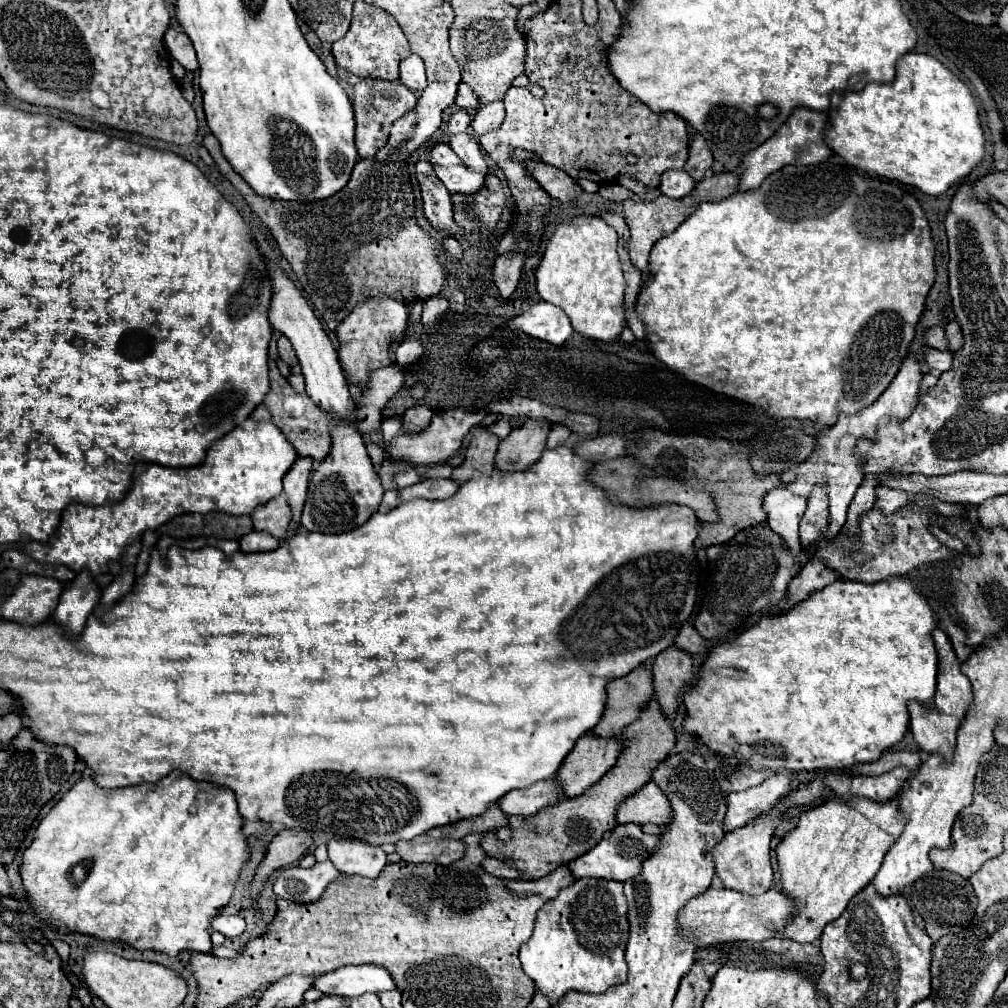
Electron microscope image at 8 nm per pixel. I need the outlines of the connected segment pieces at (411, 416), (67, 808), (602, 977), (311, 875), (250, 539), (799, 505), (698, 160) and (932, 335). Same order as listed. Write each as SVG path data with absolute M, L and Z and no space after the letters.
M413 406L403 414L403 430L407 430L409 434L423 432L423 430L427 430L431 416L433 416L433 412L427 406Z
M181 770L169 772L165 778L161 778L155 784L139 784L139 786L113 788L113 790L97 786L95 776L87 776L77 780L73 788L63 794L63 798L51 808L51 812L37 826L35 840L23 854L21 878L23 878L23 888L27 890L29 902L37 912L37 916L57 926L61 932L81 932L101 940L121 940L135 946L137 950L159 950L159 952L167 952L169 956L175 956L183 948L187 948L189 952L213 954L213 944L209 938L211 918L217 914L221 906L227 906L227 902L231 900L239 874L245 862L249 860L249 854L251 852L249 852L247 836L243 834L243 816L237 810L237 800L233 790L227 786L193 780Z
M579 878L537 912L533 936L521 946L519 960L537 990L547 996L551 1006L557 1006L571 990L599 994L627 982L627 962L623 956L627 934L623 884L615 880Z
M319 844L313 850L313 854L317 858L317 864L311 868L301 868L301 866L283 868L277 882L273 884L273 890L279 898L285 898L297 904L311 904L323 896L323 892L331 882L335 880L349 882L347 878L341 878L345 874L335 870L335 866L327 860L327 844Z
M249 532L241 538L241 552L269 552L275 550L281 542L263 532Z
M771 490L763 500L763 510L767 512L767 522L773 532L781 534L789 546L789 552L797 558L801 554L799 542L799 522L805 514L807 500L803 496L791 494L789 490Z
M695 132L693 136L693 142L691 142L691 150L689 150L689 158L685 162L685 170L695 178L695 180L701 180L705 176L705 172L711 168L713 164L713 156L711 156L711 150L707 148L707 142L705 138Z
M933 326L927 330L925 334L925 340L931 348L939 348L939 350L947 350L949 348L949 342L947 342L947 336L945 336L945 330L941 326Z

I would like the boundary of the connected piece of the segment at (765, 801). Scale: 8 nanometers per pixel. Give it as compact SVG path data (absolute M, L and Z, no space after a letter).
M777 772L769 776L765 782L761 782L759 786L753 786L745 792L729 794L723 828L727 832L737 830L757 814L771 810L777 804L777 800L781 800L791 792L793 782L797 782L797 776L793 772Z

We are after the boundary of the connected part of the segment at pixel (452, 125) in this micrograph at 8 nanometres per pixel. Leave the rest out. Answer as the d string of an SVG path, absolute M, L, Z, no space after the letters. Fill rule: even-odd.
M459 110L453 112L449 118L449 134L459 134L459 132L467 132L471 124L471 114L467 110Z

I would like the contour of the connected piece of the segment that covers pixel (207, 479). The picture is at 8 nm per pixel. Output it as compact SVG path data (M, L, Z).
M247 418L231 434L213 442L201 466L177 470L157 464L139 464L133 474L133 488L121 502L101 508L83 504L67 506L57 534L47 544L47 552L29 556L41 564L63 564L75 574L83 570L89 570L93 576L107 573L109 560L119 560L125 548L137 542L143 532L155 530L179 514L251 514L255 506L267 504L281 494L281 480L295 460L295 450L291 450L291 444L277 426Z

